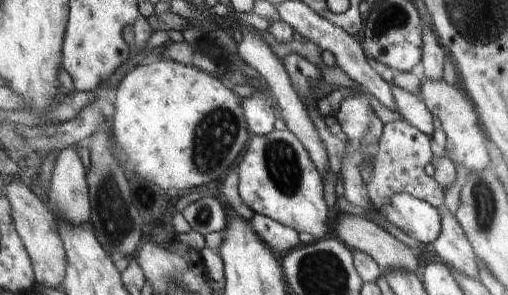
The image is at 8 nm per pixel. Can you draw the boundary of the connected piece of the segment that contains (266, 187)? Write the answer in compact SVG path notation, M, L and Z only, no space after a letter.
M273 129L267 136L251 138L237 165L239 196L258 215L267 216L300 234L311 234L318 241L329 232L329 210L323 198L321 172L308 151L289 129Z

